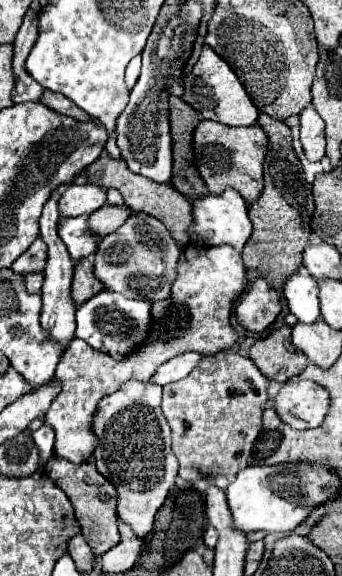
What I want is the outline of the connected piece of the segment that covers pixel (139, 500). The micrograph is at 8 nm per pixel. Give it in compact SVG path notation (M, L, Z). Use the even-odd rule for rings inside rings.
M126 381L116 393L102 397L92 419L98 445L92 453L98 471L118 491L118 517L126 521L136 537L144 537L154 515L162 507L178 475L178 459L170 449L170 427L160 409L162 387L142 381Z

